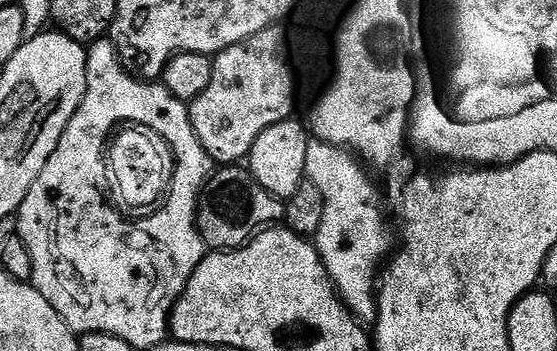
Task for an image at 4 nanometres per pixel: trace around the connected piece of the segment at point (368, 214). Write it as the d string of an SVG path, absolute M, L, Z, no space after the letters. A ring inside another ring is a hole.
M309 142L306 176L322 189L322 201L326 201L322 229L314 236L314 246L330 273L340 300L361 321L375 320L374 292L378 287L378 272L389 258L388 246L392 243L384 211L380 208L380 191L368 174L369 168L353 152L328 143Z

